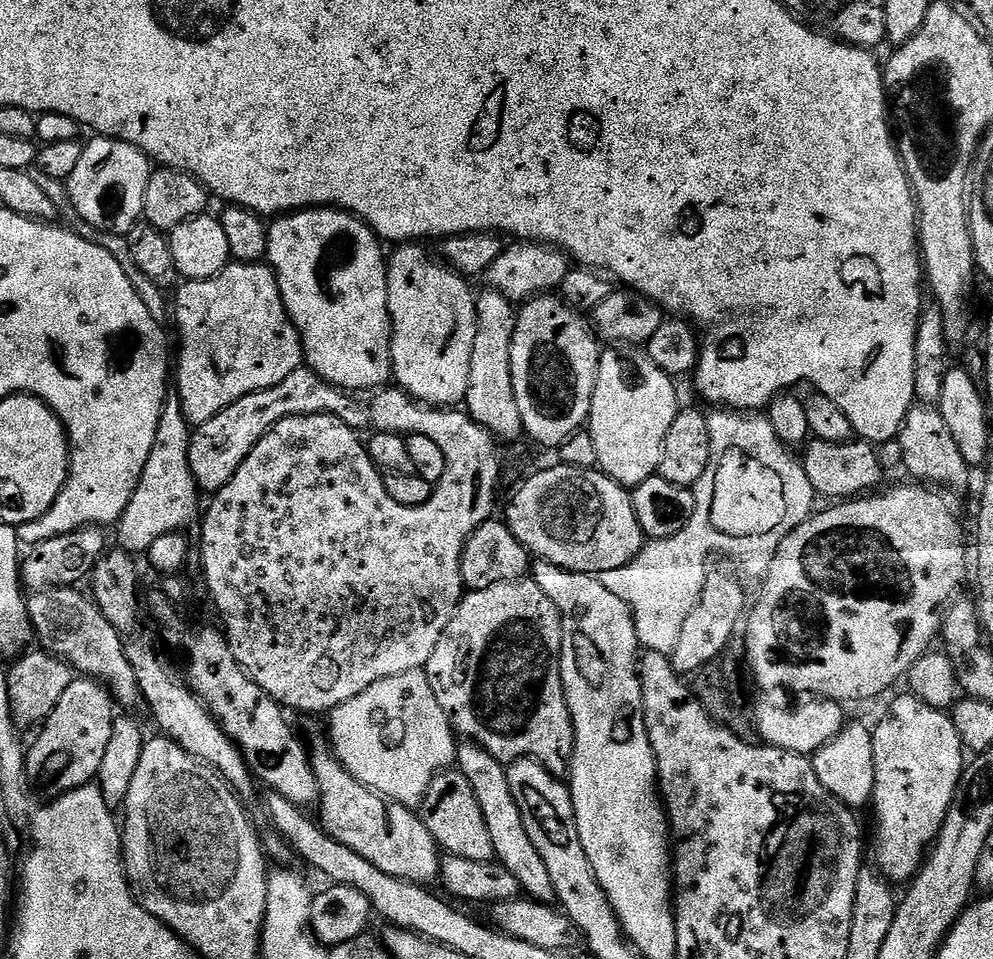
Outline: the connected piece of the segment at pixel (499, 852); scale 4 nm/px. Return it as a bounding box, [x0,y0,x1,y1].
[455,742,556,904]

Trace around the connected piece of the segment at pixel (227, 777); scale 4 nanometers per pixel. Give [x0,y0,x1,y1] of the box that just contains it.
[91,550,257,802]

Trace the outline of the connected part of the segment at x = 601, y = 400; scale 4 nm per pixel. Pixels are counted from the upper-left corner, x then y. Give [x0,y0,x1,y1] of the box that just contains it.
[586,346,678,490]

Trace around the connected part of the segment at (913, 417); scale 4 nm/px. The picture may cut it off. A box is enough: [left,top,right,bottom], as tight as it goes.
[898,403,970,488]

